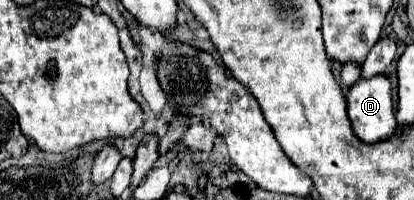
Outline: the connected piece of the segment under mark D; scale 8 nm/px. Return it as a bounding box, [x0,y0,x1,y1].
[346,75,398,145]

